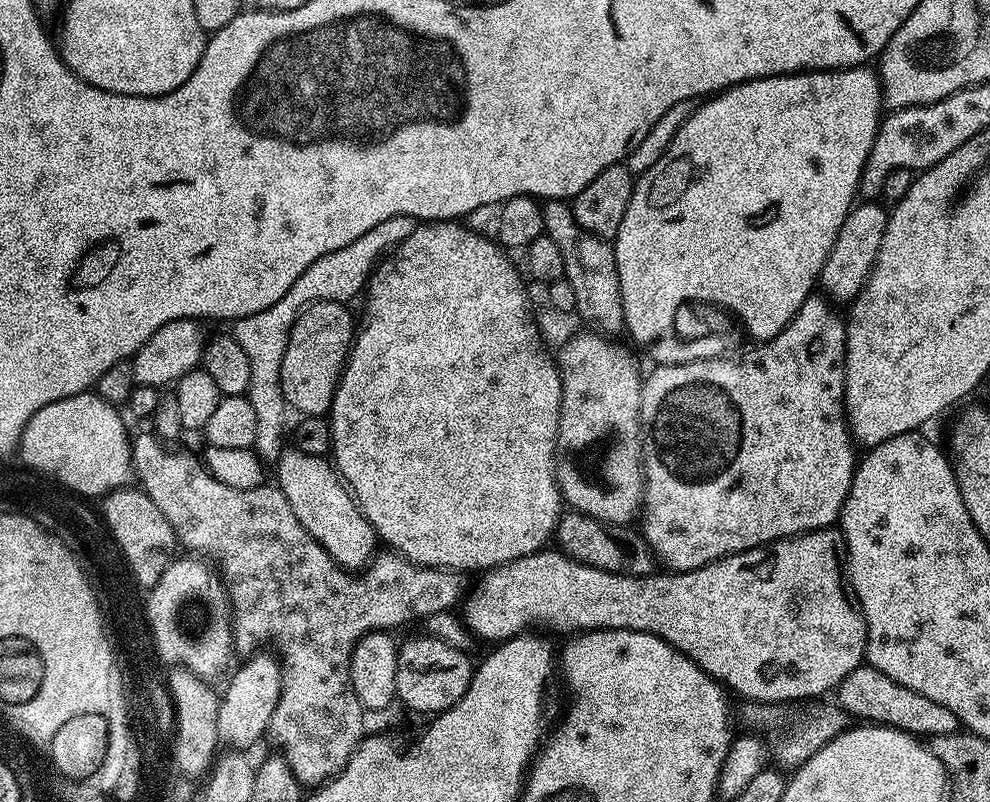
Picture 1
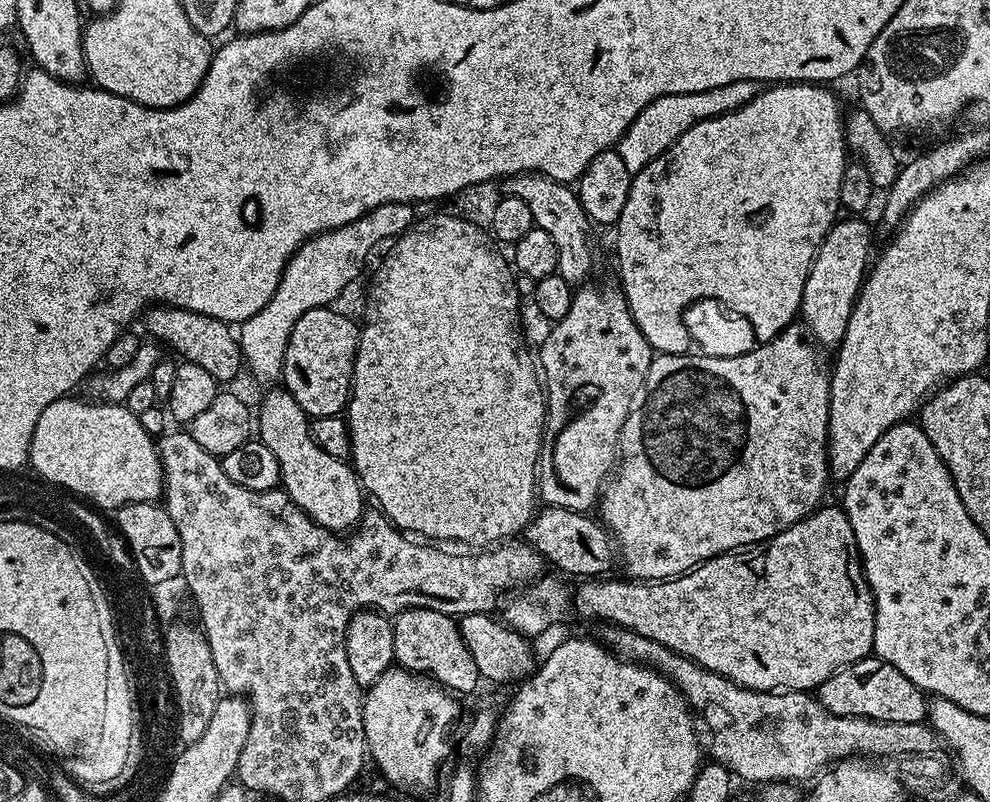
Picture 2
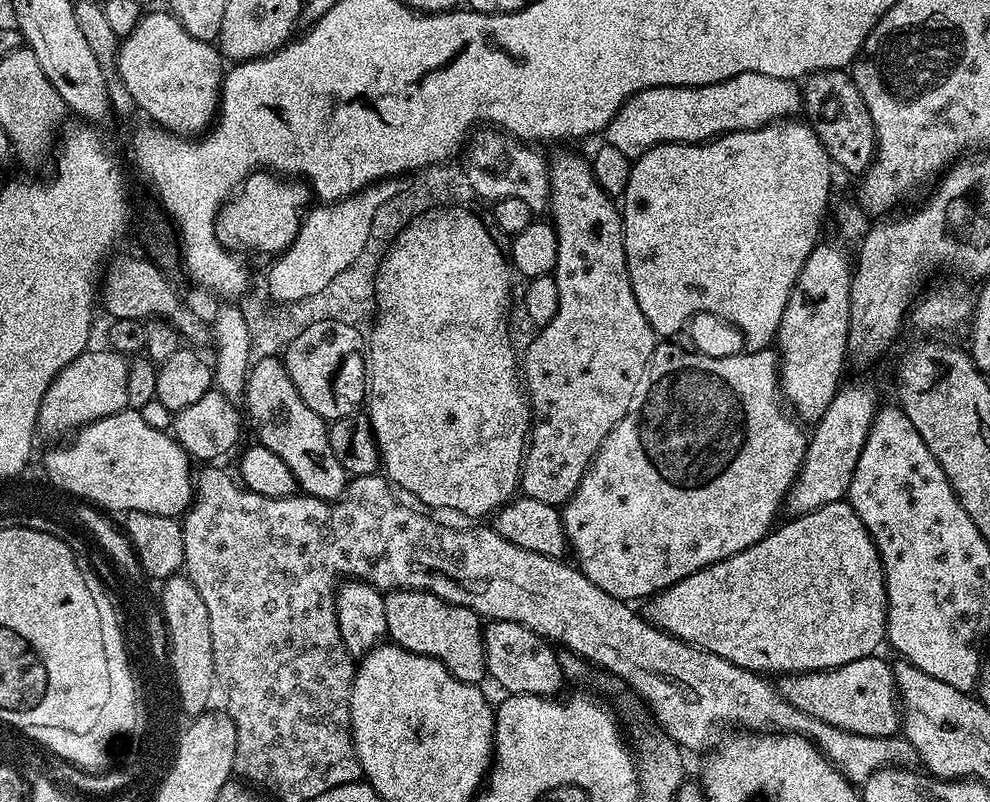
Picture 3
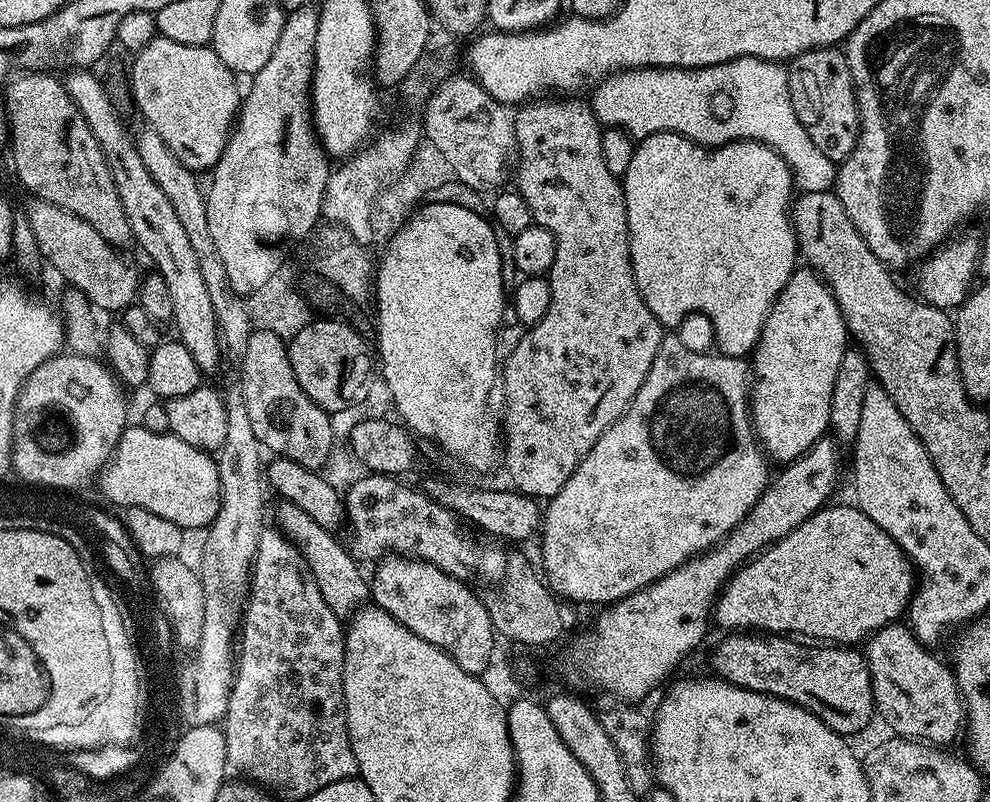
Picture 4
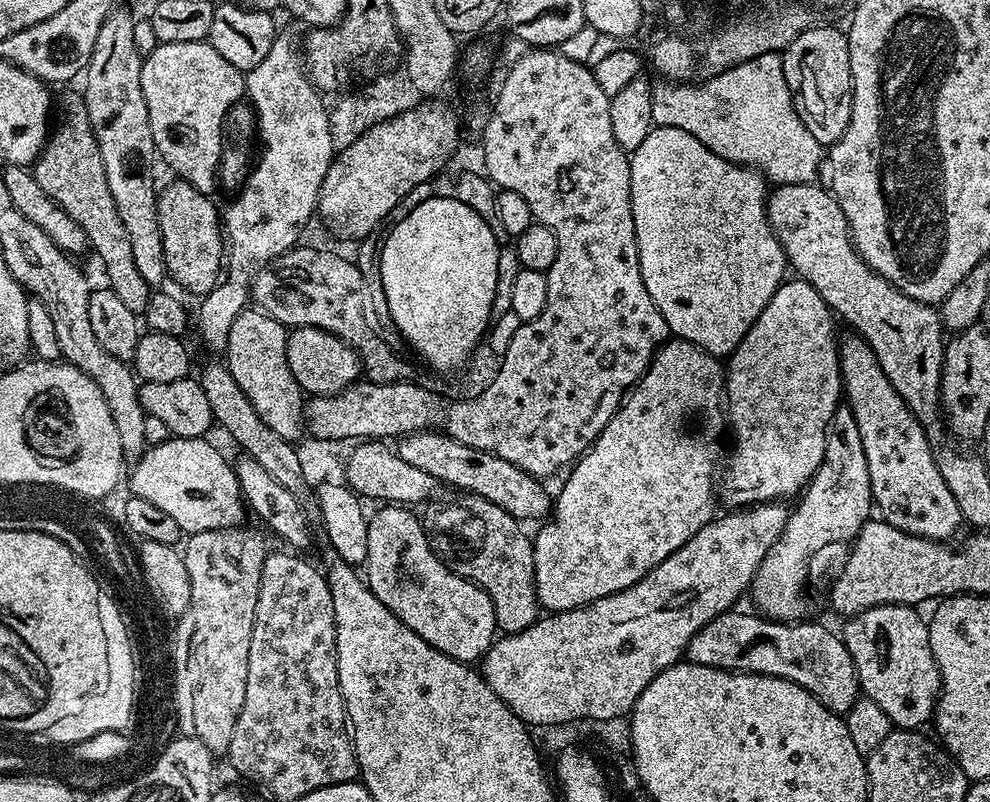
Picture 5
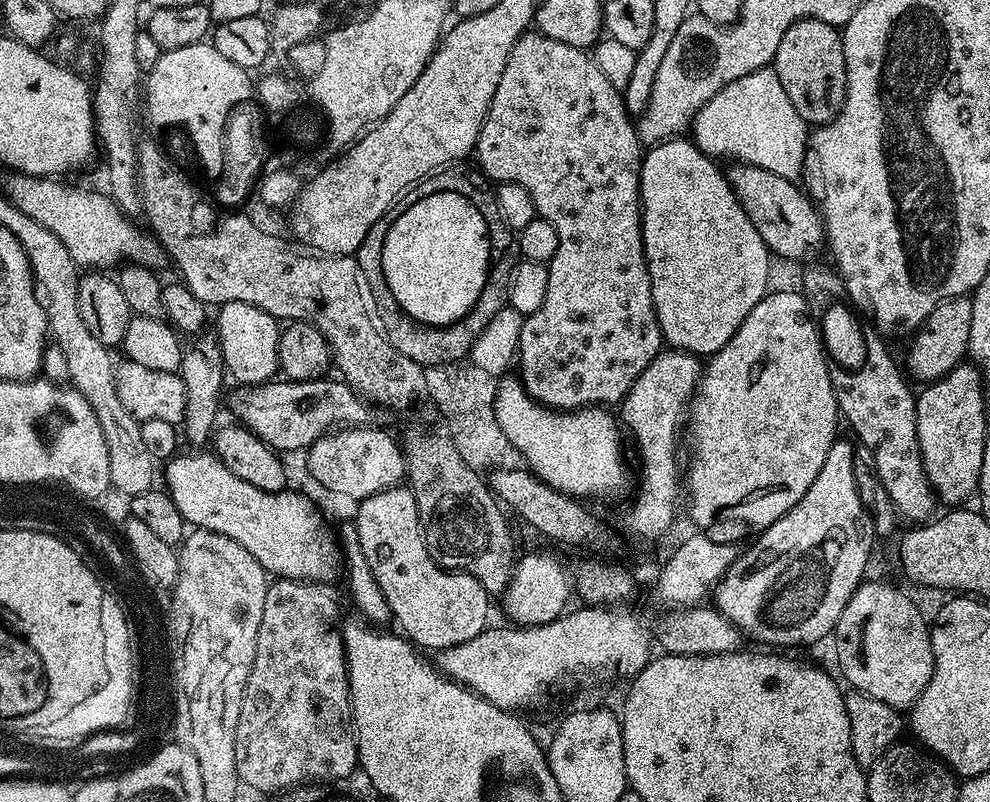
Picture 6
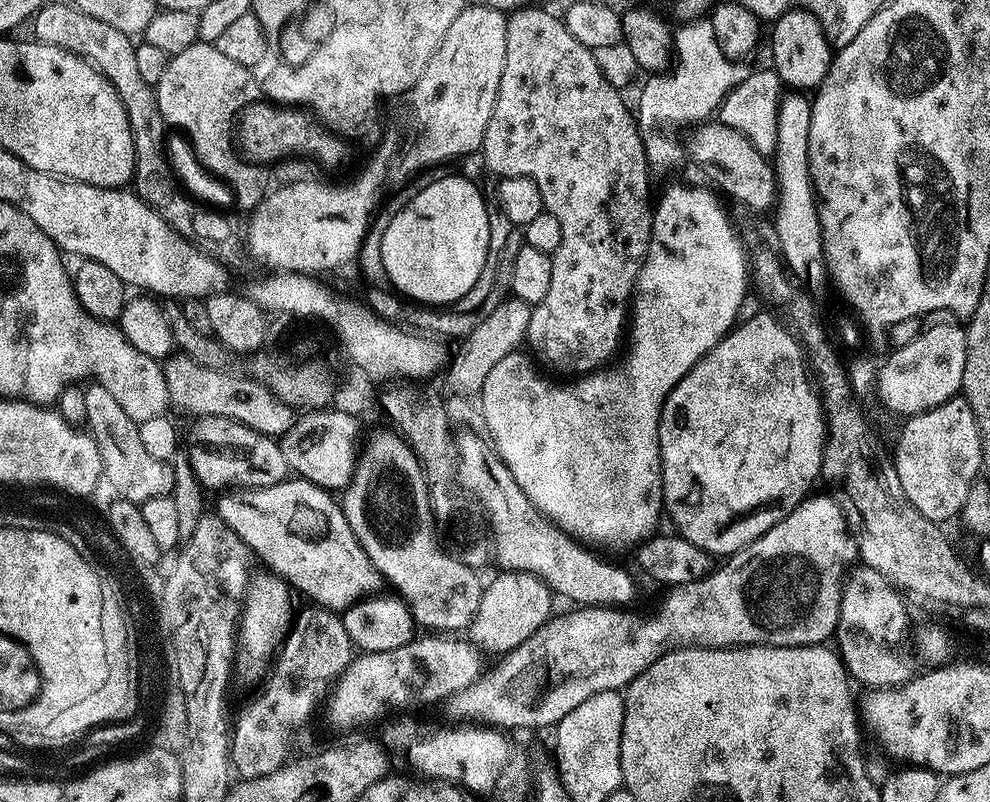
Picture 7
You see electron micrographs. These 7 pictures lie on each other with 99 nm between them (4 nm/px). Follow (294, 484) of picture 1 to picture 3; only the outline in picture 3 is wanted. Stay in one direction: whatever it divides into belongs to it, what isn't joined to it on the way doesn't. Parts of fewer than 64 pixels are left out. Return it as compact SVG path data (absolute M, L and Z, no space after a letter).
M260 356L249 368L242 404L248 407L252 428L256 431L255 439L286 462L297 489L303 495L329 502L335 502L344 495L350 477L342 462L334 458L334 450L330 450L329 425L321 416L314 414L306 402L302 402L302 394L298 394L294 382L290 382L290 374L280 356Z

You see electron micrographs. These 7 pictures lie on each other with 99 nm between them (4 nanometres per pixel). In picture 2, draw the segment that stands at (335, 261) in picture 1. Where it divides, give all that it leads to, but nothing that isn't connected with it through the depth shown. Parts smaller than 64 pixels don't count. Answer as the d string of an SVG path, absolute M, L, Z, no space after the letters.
M384 203L344 227L313 236L295 252L288 260L274 298L238 328L243 363L258 383L272 386L281 379L286 343L298 318L307 310L331 305L348 284L361 277L368 256L380 242L403 235L412 227L416 220L414 211L413 204Z

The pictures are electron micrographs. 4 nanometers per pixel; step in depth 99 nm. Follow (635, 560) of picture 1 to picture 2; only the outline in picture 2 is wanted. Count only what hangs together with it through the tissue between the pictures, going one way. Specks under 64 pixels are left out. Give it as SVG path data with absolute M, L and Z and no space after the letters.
M544 506L537 511L532 517L532 521L528 523L526 529L526 543L531 546L540 556L543 556L549 565L552 564L556 568L561 568L568 576L580 576L576 578L600 578L612 568L612 560L614 564L614 541L612 533L600 523L599 519L593 518L591 515L583 512L575 512L574 510L566 510L565 508L554 508Z

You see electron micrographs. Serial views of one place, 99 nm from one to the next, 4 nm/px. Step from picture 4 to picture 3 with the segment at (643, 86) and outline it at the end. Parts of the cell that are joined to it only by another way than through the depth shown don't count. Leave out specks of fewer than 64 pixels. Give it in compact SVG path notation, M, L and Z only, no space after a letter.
M757 72L738 74L697 88L647 88L620 107L616 117L604 127L602 140L635 162L646 150L659 144L698 144L714 140L728 132L760 128L773 120L783 120L799 113L801 108L802 92L793 81Z

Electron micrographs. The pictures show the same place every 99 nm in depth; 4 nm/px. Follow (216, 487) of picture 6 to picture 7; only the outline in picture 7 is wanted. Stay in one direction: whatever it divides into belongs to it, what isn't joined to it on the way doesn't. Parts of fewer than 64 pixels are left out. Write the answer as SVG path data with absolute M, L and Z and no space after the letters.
M289 478L281 484L265 488L245 488L228 490L216 500L215 515L238 534L238 538L247 546L249 553L265 564L271 575L287 580L293 589L296 588L304 596L309 596L313 605L331 608L333 612L343 613L345 608L357 600L366 598L381 591L382 577L370 562L368 555L354 538L354 530L344 517L344 509L339 503L332 501L333 493L327 488L319 488L314 482Z

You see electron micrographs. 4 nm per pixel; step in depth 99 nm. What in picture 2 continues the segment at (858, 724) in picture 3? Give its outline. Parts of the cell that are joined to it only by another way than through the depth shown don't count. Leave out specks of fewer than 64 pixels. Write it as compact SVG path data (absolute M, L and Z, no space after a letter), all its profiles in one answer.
M874 654L838 670L818 689L818 699L830 714L842 714L854 718L870 718L882 722L921 722L927 717L929 701L926 693L906 674L894 670L890 662L882 662Z

